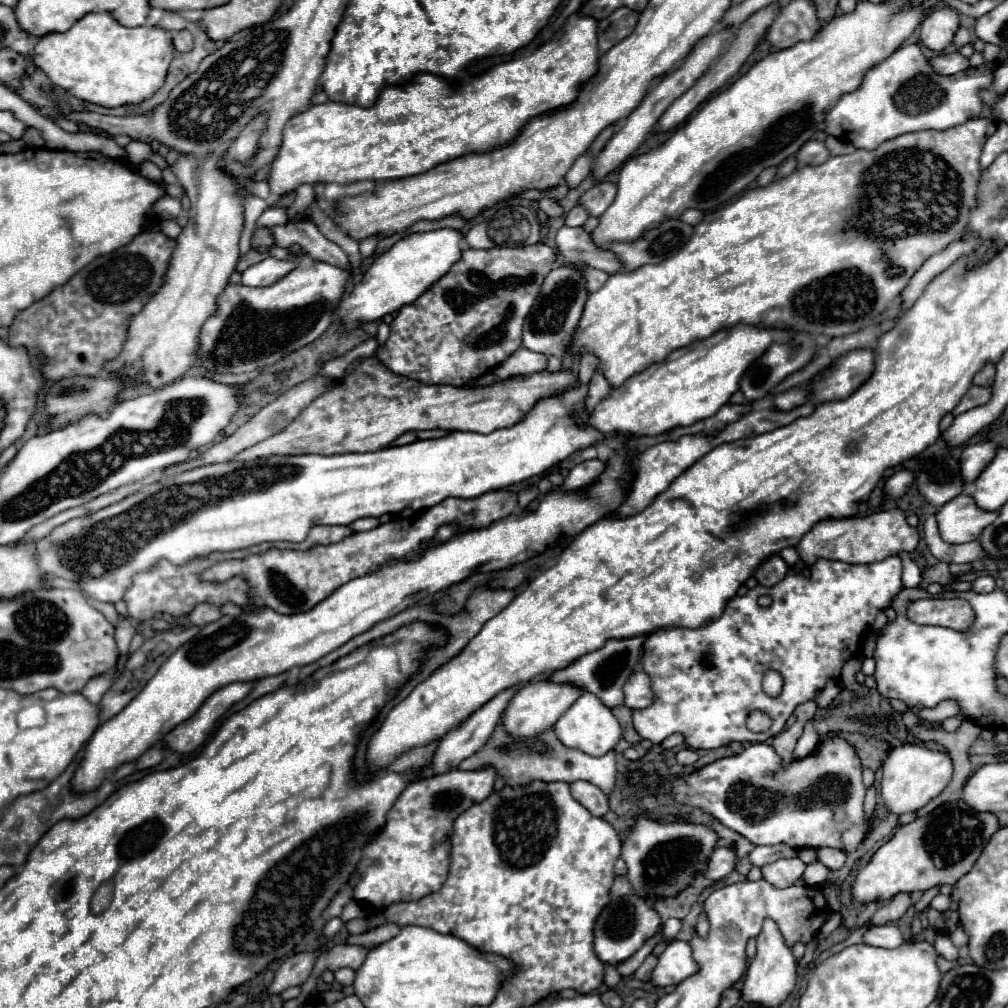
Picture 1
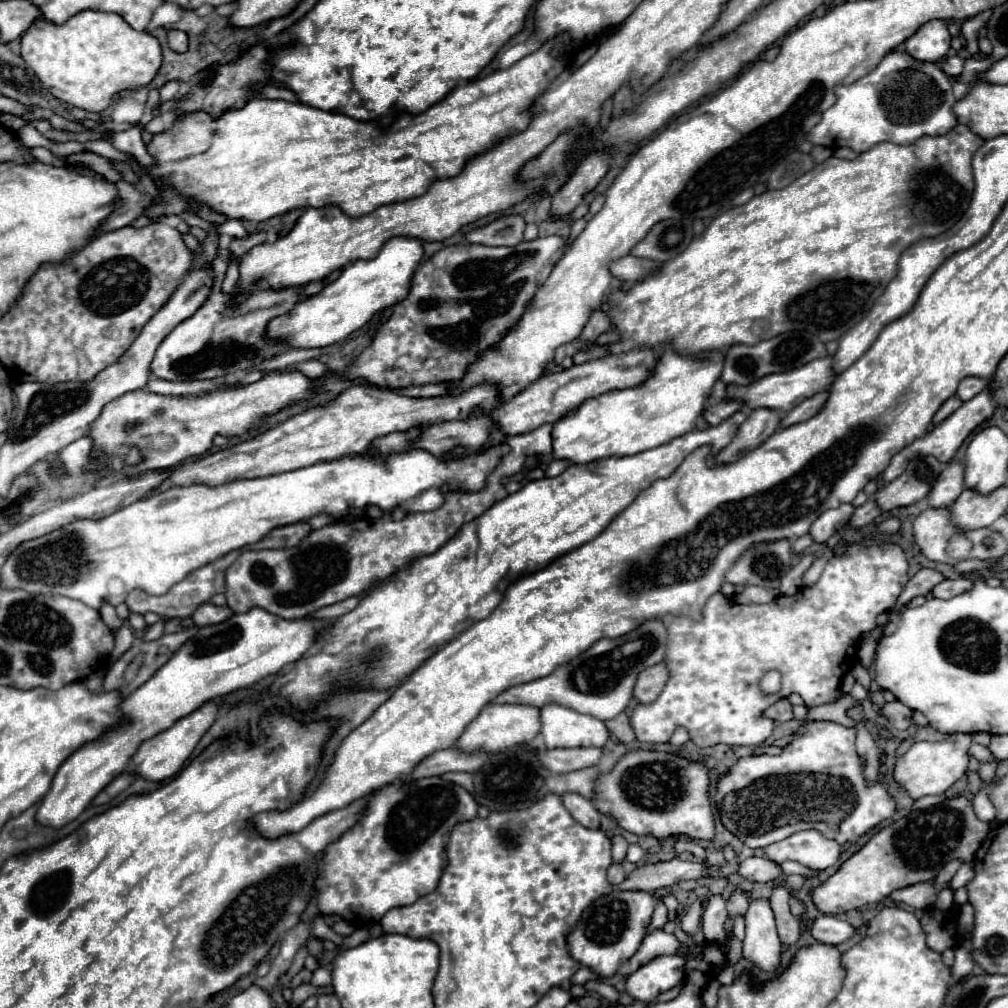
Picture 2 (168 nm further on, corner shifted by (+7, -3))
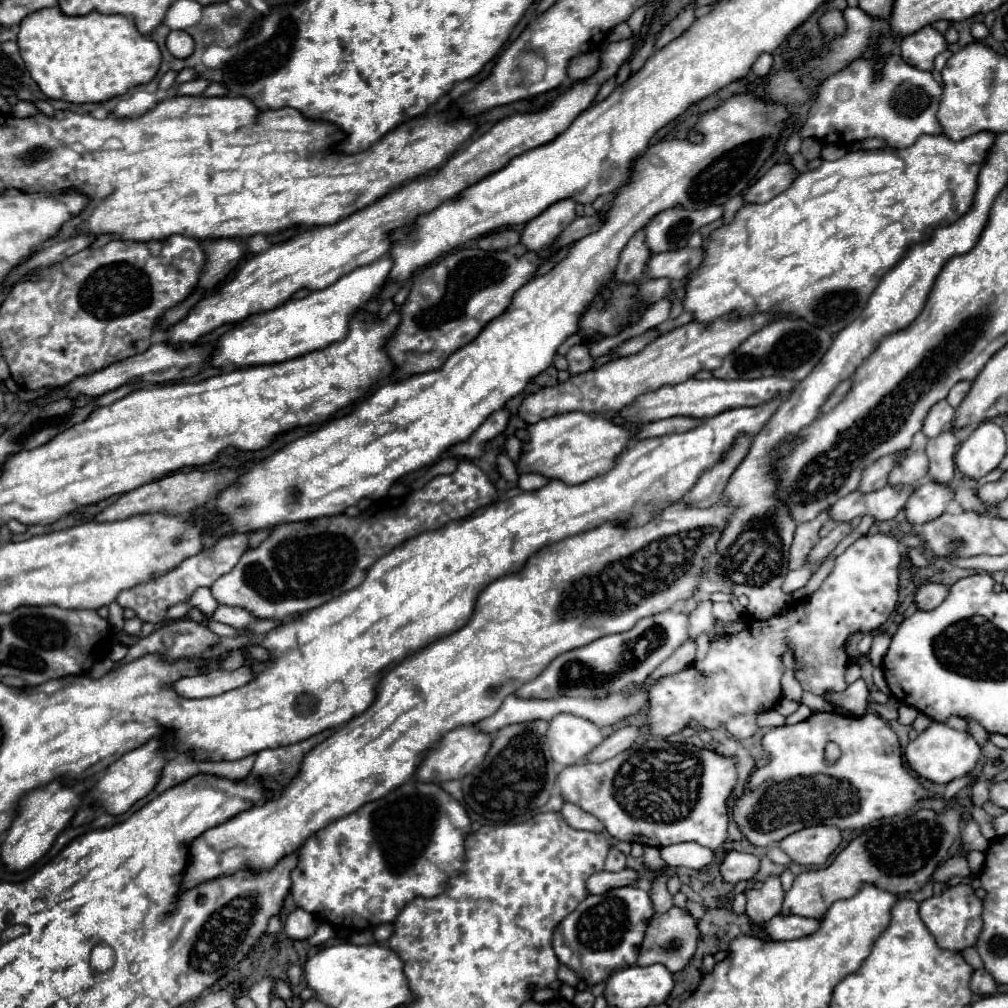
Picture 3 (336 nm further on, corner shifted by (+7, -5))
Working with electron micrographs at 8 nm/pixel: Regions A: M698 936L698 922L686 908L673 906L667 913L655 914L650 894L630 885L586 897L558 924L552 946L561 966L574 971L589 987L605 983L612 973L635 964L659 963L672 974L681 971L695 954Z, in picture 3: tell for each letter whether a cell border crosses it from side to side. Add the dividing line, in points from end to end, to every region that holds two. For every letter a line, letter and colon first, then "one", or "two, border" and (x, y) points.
A: two, border (654, 913), (645, 928), (636, 959), (637, 963)

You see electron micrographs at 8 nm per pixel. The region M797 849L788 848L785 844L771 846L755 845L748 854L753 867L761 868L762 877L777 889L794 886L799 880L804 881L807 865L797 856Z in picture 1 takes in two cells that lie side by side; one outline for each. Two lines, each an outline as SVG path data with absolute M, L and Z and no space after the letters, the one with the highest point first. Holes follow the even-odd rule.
M775 844L771 846L755 845L748 856L753 867L764 868L767 864L773 864L777 860L795 858L798 856L797 854L797 849L788 848L785 844Z
M798 857L782 859L767 864L762 870L762 877L777 889L785 889L794 886L799 880L804 881L804 872L807 865Z

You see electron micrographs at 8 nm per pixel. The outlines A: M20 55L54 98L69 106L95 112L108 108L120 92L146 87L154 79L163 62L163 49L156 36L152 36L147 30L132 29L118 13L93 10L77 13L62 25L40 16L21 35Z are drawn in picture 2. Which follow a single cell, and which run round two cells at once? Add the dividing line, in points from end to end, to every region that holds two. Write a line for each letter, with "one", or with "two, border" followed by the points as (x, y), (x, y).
A: one

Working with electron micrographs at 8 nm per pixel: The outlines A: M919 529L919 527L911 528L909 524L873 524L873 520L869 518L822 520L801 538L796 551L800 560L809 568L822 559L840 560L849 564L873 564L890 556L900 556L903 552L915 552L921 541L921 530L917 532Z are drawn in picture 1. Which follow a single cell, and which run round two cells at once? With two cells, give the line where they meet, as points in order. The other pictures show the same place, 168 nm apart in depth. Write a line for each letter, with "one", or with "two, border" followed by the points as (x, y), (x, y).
A: one

